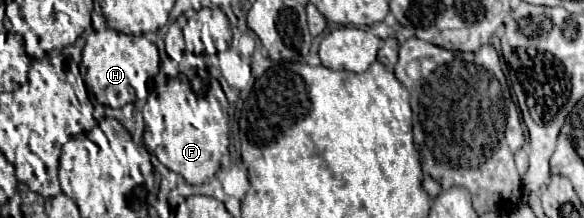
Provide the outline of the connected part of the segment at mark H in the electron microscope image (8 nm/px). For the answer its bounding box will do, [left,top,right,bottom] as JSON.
[79,27,160,121]

